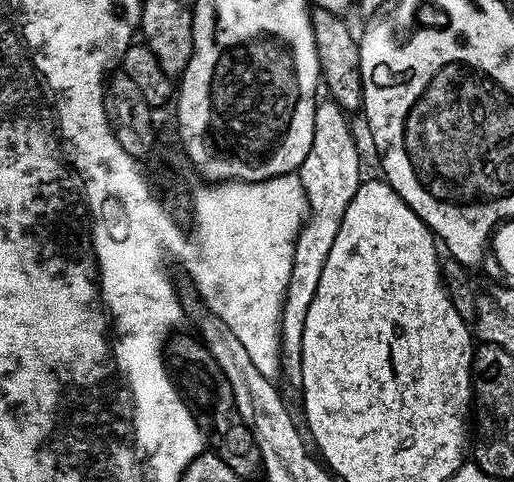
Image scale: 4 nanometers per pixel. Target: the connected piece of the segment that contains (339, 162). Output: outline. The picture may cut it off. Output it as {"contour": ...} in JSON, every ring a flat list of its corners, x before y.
{"contour":[[322,99,314,107,314,130,312,131,312,147,308,147,308,155,304,155,304,163,297,169,298,178,304,183,307,215,302,222,302,230,294,244,292,255,292,275,288,279,286,294,282,300,282,318,280,319,280,356,282,357,281,376,294,387,302,383,302,347,304,345,304,319,308,319,308,307,312,307,312,299,316,295,316,287,320,287,320,275,324,272,324,263,328,259,328,251,332,251,332,243,336,239,336,231,340,231,340,223,344,219,344,211,348,211,348,203,352,203,352,195,356,195,359,185,364,180,362,161,358,158,358,145,354,142,354,133,350,130,347,114,334,101]]}

